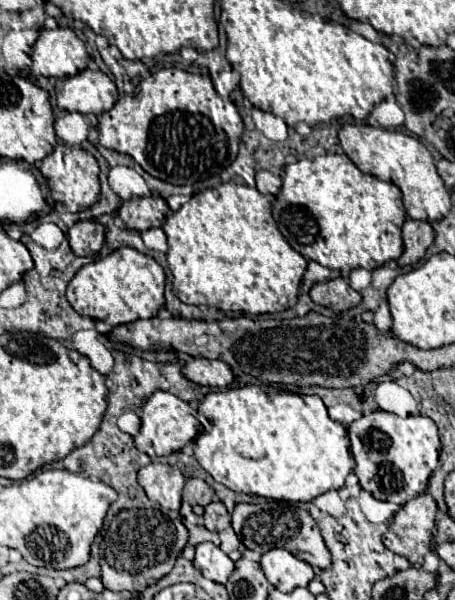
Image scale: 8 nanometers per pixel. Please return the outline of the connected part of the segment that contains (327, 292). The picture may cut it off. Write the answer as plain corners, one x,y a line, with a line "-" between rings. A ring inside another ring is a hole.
334,278
328,282
314,284
310,288
310,298
316,304
326,306
334,312
344,312
344,310
360,304
360,300
362,300
362,296
350,288
346,278

